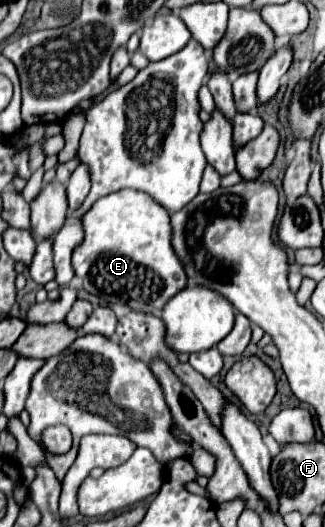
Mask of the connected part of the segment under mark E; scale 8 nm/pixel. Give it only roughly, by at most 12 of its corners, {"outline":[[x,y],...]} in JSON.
{"outline":[[118,190],[82,216],[72,266],[110,304],[162,310],[188,276],[170,212]]}

